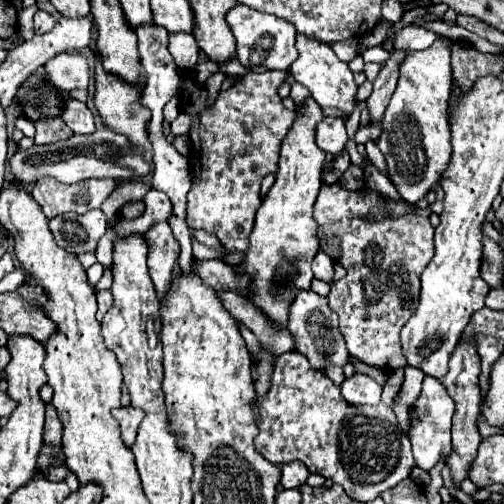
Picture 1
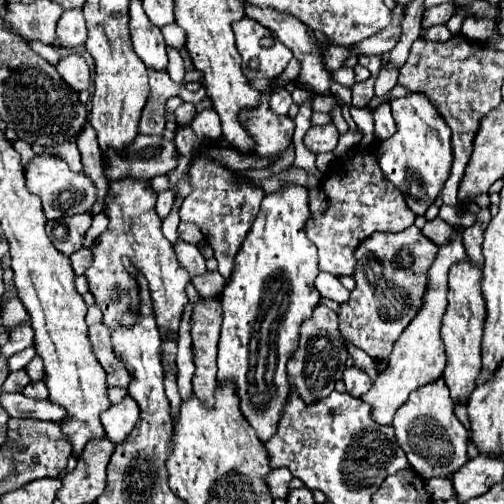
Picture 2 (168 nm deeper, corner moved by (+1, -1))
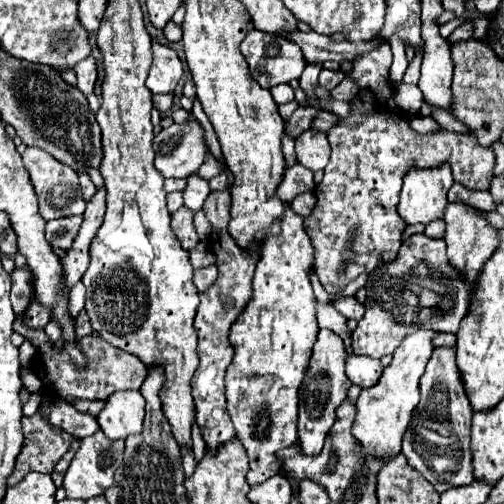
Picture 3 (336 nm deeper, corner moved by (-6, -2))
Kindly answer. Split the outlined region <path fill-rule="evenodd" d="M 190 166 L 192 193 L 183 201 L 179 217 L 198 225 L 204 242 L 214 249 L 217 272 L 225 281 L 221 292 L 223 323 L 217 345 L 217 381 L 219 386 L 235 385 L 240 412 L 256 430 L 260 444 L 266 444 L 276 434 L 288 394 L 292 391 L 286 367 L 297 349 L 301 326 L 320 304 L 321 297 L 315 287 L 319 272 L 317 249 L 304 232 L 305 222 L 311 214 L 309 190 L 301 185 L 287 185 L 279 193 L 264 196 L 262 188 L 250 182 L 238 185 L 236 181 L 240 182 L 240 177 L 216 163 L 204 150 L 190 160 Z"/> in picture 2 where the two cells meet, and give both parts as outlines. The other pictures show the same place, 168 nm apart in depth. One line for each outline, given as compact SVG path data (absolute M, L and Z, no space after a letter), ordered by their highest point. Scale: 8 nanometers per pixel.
M204 150L190 160L190 166L192 193L183 201L179 217L180 220L198 225L204 235L204 242L214 249L217 272L220 272L225 284L228 284L234 270L236 254L258 216L264 192L250 182L238 185L236 181L240 182L240 177L216 163Z
M287 185L279 193L265 195L250 231L236 254L230 282L221 292L223 323L217 345L217 381L219 386L233 383L239 400L240 412L245 421L256 430L260 444L275 436L284 412L289 392L286 367L297 349L300 329L312 317L314 308L320 304L320 294L315 287L318 275L318 254L304 232L305 222L311 211L308 192L301 185Z

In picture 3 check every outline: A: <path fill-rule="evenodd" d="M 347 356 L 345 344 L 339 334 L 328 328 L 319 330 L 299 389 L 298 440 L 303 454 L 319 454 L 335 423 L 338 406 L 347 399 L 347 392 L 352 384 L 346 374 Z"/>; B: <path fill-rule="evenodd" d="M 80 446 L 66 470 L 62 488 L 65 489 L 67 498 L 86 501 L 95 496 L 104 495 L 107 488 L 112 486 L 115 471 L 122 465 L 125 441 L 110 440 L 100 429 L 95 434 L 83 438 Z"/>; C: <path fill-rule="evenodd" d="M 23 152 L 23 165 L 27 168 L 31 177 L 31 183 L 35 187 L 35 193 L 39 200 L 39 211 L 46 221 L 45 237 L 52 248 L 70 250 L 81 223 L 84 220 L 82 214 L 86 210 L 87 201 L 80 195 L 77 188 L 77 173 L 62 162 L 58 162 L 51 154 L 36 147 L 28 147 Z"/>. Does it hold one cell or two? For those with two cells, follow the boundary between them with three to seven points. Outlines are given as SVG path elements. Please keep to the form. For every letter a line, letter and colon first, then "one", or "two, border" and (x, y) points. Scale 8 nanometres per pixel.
A: one
B: one
C: two, border (81, 215), (61, 216), (46, 221)

